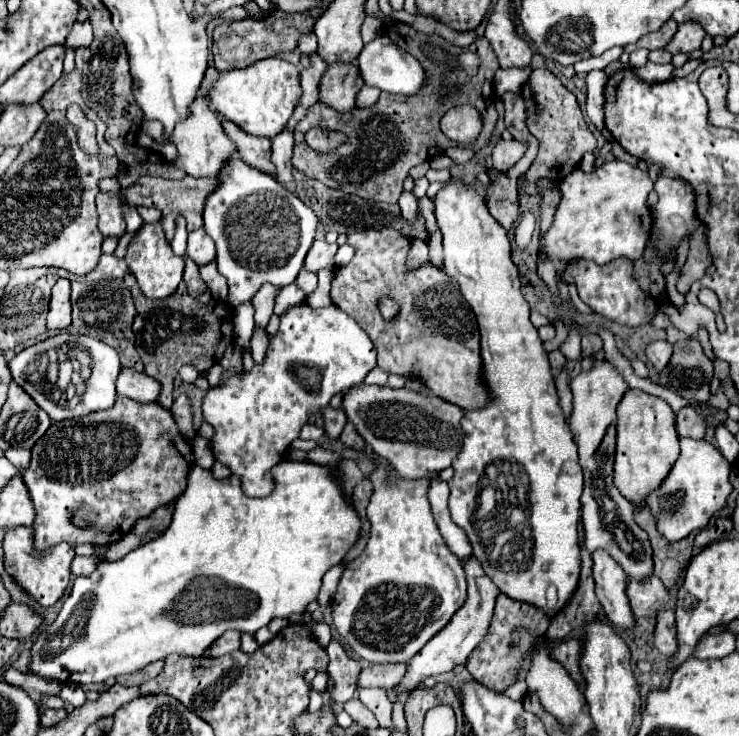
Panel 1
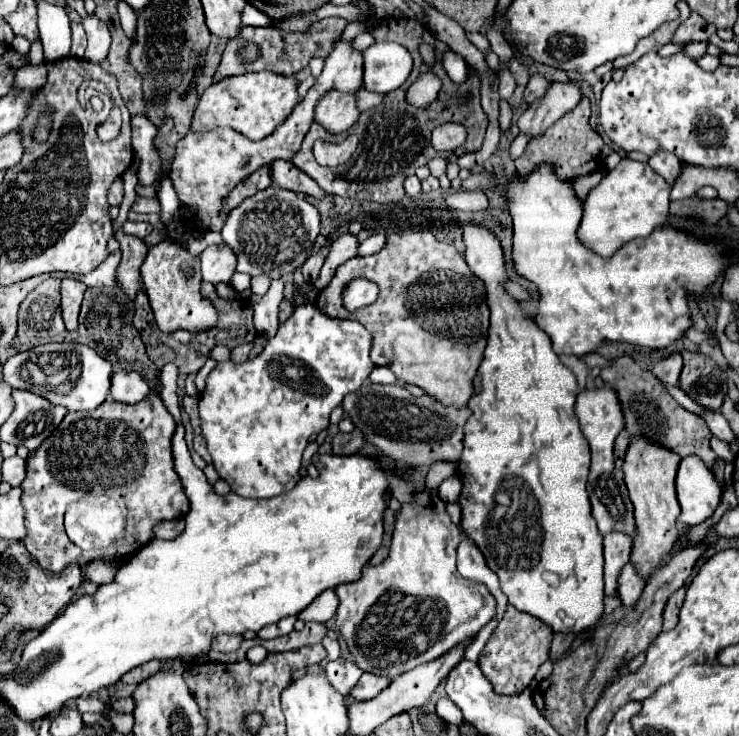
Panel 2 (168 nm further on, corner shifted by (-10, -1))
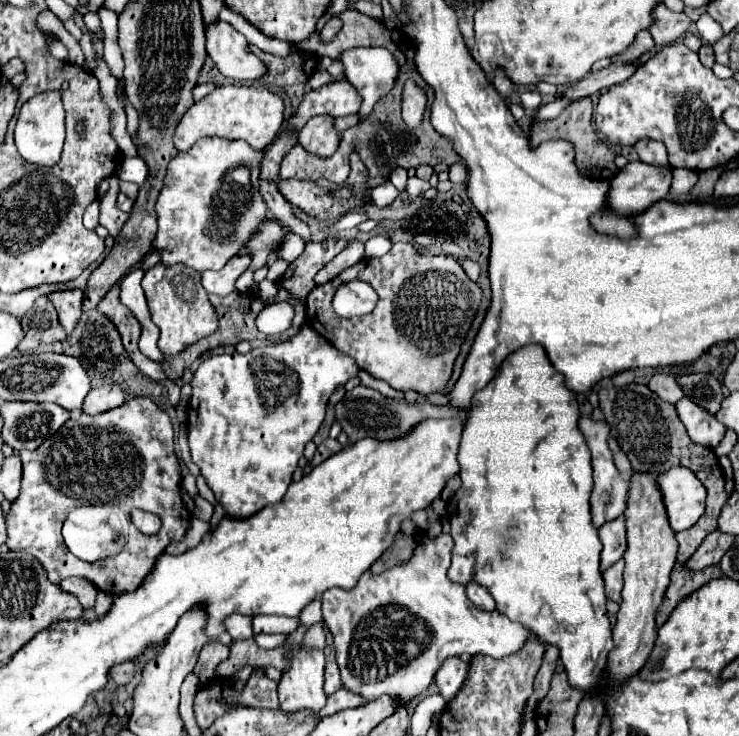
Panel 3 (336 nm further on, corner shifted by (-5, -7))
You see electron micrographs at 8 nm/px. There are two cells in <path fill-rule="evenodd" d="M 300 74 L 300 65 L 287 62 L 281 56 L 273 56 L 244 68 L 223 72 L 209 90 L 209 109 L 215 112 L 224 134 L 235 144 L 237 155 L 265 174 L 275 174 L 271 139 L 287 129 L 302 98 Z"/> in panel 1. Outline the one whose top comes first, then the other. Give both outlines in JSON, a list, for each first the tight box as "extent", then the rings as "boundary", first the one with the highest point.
[{"extent":[209,56,302,138],"boundary":[[[281,56],[264,58],[244,68],[223,72],[209,90],[209,109],[241,126],[241,130],[248,134],[275,138],[287,129],[302,98],[300,74],[300,65],[287,62]]]},{"extent":[215,113,275,174],"boundary":[[[215,113],[220,121],[224,134],[236,146],[237,155],[244,159],[252,168],[265,174],[275,174],[275,166],[271,161],[271,139],[266,136],[256,136],[241,130],[241,126],[234,124],[222,114]]]}]

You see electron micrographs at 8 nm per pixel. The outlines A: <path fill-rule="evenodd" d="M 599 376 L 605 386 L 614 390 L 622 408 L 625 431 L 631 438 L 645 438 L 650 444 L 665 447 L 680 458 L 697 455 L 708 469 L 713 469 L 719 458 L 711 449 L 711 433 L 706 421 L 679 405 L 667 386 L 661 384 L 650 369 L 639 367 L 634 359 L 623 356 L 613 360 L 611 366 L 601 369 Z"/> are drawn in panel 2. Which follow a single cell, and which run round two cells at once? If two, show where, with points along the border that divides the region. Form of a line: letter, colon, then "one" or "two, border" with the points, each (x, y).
A: one

